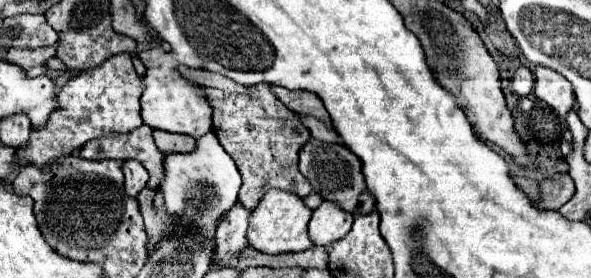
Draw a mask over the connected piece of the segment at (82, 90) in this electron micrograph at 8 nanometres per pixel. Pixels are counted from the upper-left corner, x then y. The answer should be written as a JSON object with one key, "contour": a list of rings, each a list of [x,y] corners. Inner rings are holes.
{"contour":[[[115,54],[101,66],[83,70],[73,76],[57,94],[57,110],[49,116],[47,126],[41,132],[31,132],[29,144],[19,148],[17,154],[37,166],[49,164],[59,156],[73,154],[91,138],[103,136],[105,132],[131,132],[143,124],[139,98],[143,94],[143,80],[137,76],[131,54]]]}

